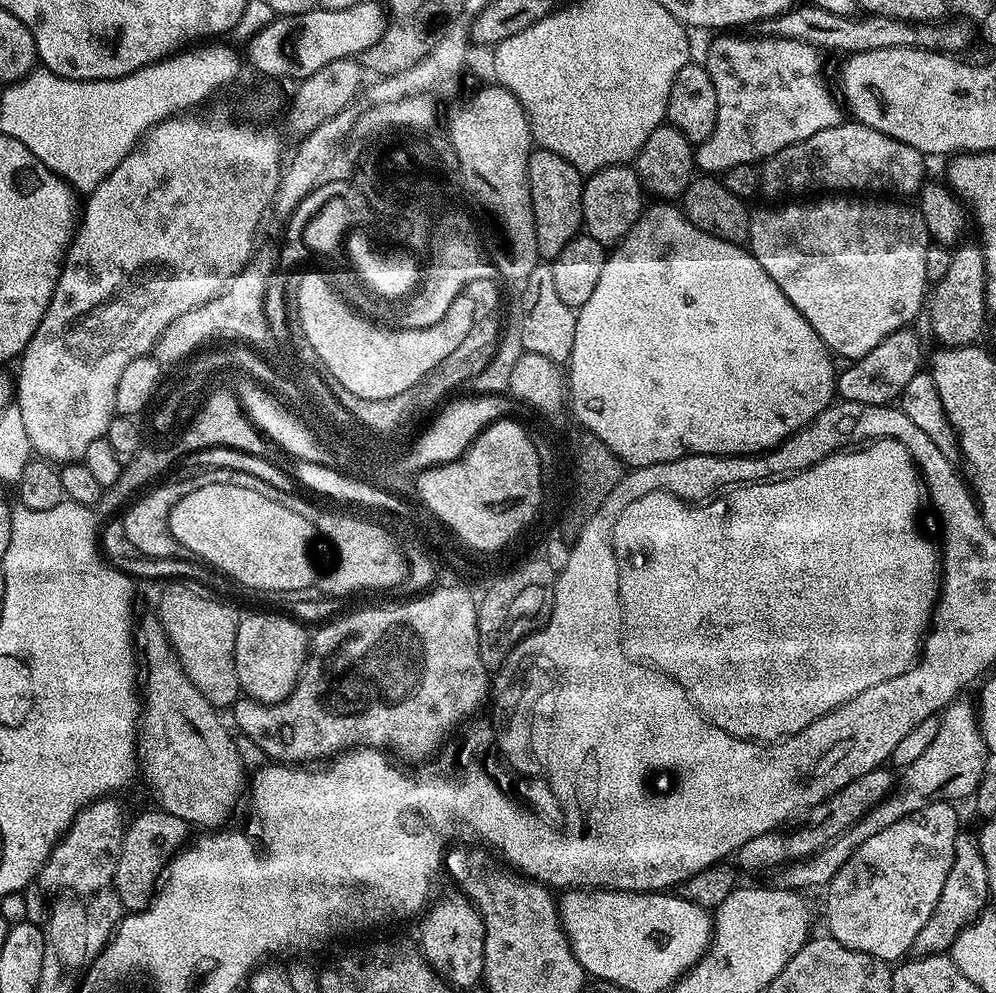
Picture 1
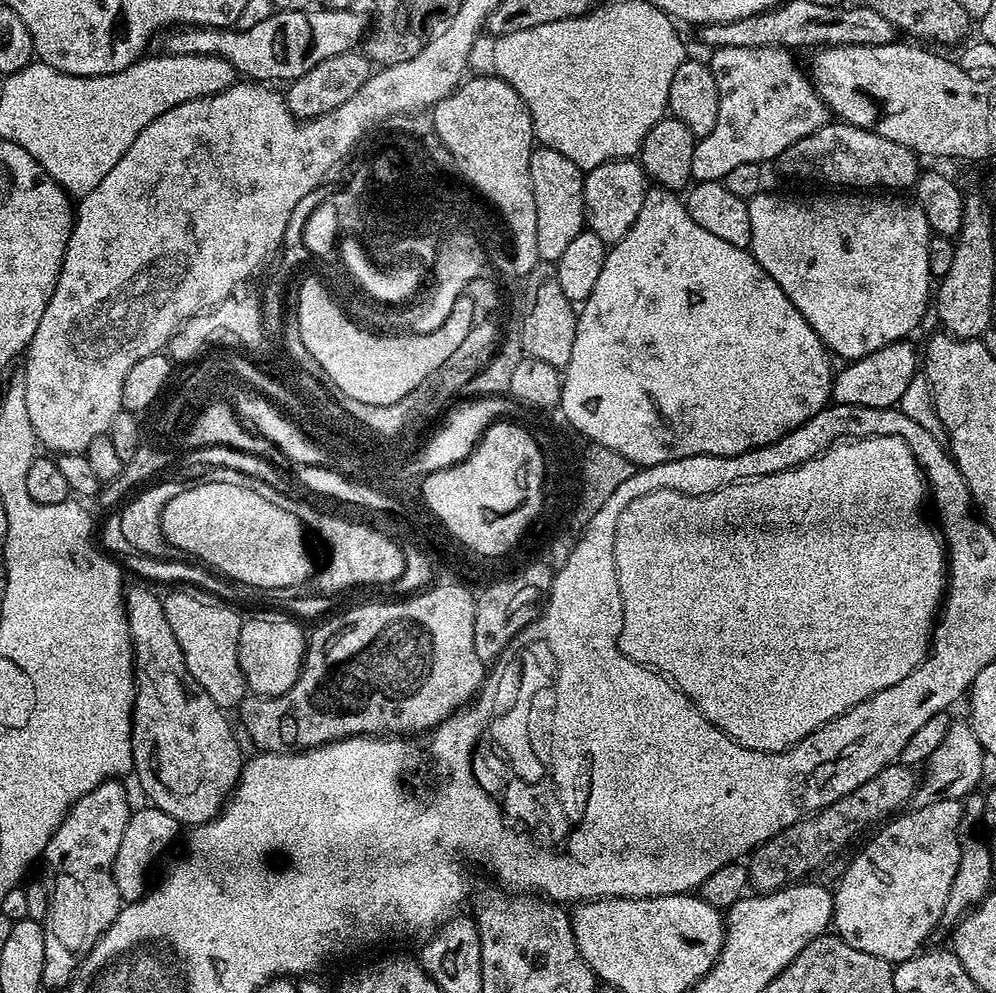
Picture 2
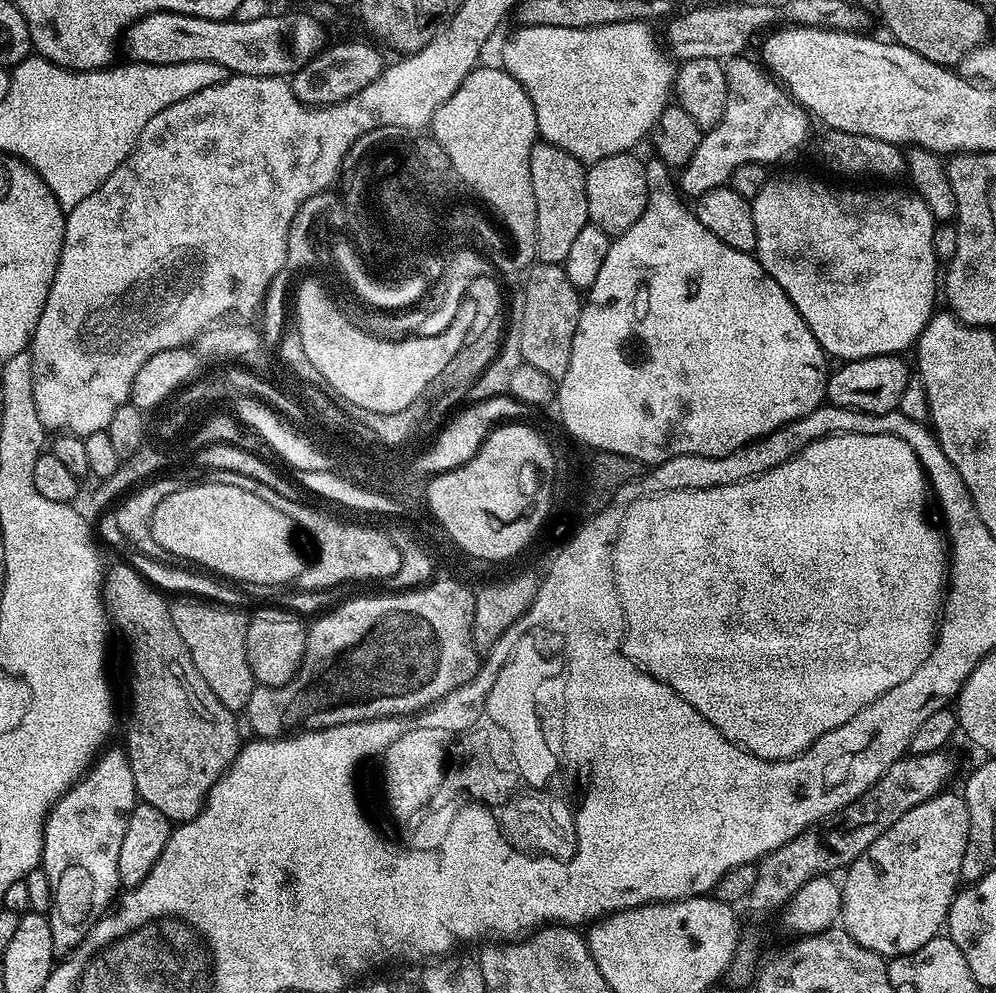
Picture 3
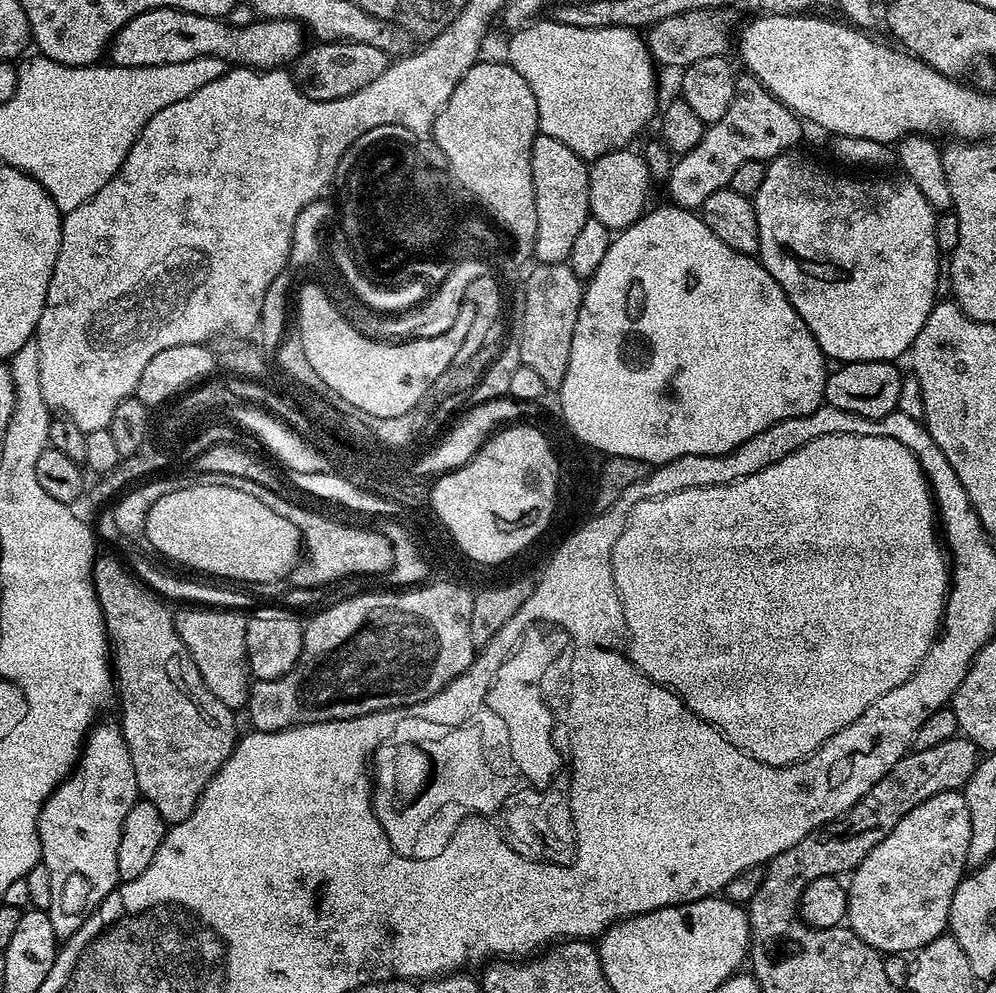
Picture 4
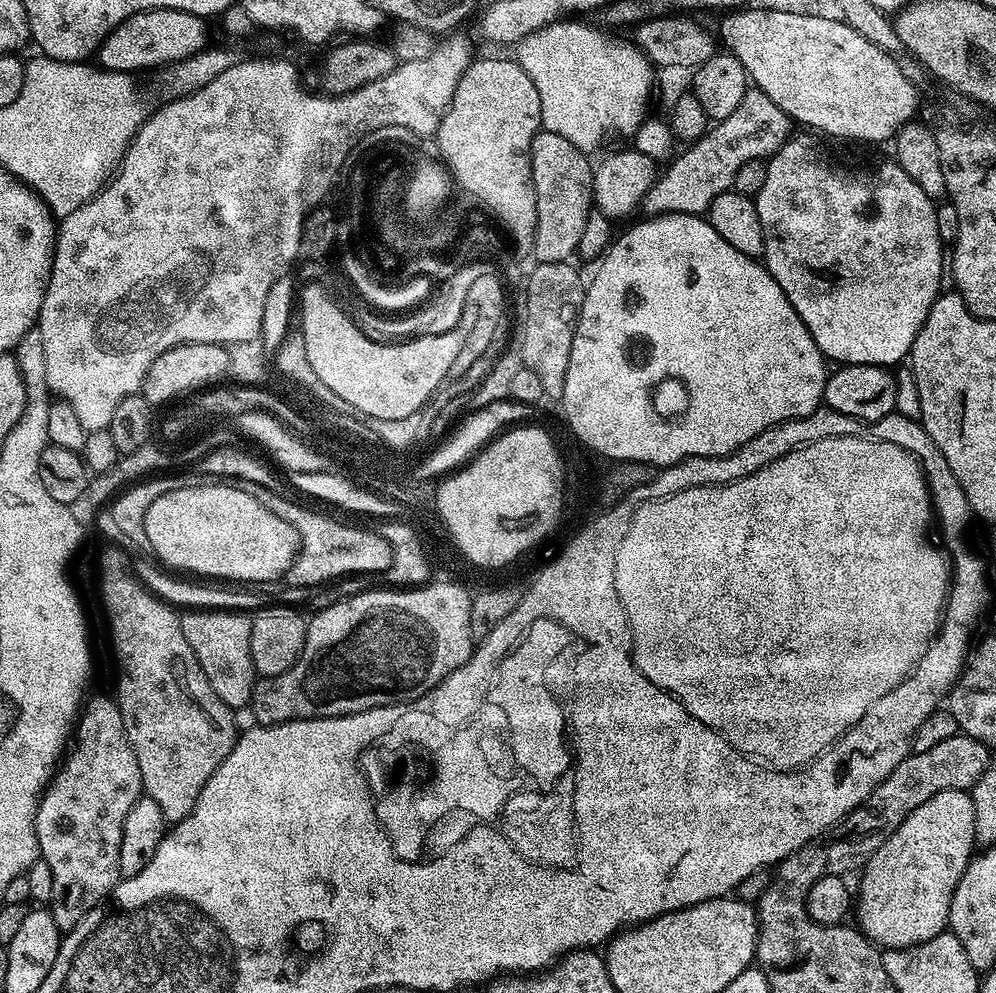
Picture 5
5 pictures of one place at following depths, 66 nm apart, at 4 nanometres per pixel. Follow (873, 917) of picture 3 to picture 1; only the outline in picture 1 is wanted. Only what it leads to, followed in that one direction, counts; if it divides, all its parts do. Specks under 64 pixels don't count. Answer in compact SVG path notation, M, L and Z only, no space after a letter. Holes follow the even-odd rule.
M948 802L926 806L894 822L894 826L886 826L886 830L874 834L874 838L866 838L866 842L850 854L848 861L826 886L827 935L831 939L842 942L842 946L850 950L870 954L885 962L903 961L915 949L918 930L930 922L930 914L934 914L934 906L938 906L938 898L942 898L942 886L954 862L954 842L962 824L952 808L955 807Z

